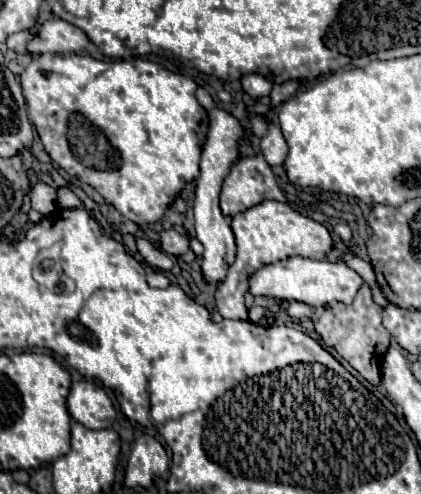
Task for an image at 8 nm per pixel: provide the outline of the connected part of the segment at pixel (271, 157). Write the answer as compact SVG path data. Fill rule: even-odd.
M270 123L270 129L266 135L265 142L260 142L260 149L264 159L274 167L274 165L282 165L286 155L288 155L288 145L282 137L282 131Z

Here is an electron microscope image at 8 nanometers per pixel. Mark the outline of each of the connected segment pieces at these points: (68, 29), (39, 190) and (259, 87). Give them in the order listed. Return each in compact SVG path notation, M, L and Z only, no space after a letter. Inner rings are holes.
M52 19L46 21L36 37L28 43L28 51L32 55L40 55L46 51L52 53L78 53L86 49L90 43L88 35L78 29L76 25L64 21L64 19Z
M36 183L32 187L32 209L38 209L42 215L50 215L56 209L56 189Z
M244 75L242 77L242 87L244 91L248 91L248 95L252 95L252 99L260 99L260 97L268 97L272 91L272 81L268 81L262 75Z

